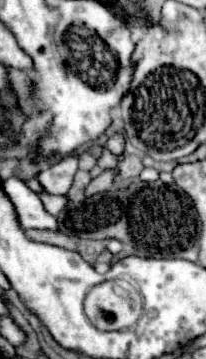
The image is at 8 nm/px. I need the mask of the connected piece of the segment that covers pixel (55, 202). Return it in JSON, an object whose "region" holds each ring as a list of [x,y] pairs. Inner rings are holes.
{"region":[[[39,193],[43,205],[47,205],[47,211],[51,215],[57,215],[65,205],[67,205],[67,197],[57,197],[57,195],[49,195],[49,193]]]}

